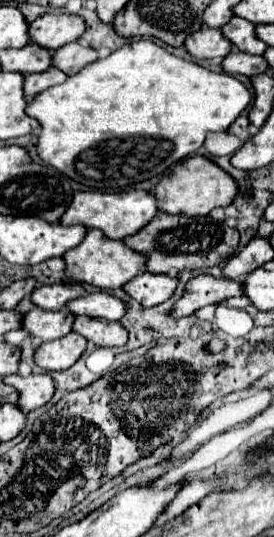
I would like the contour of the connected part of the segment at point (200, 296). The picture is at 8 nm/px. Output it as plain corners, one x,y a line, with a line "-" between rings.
200,274
200,276
194,276
184,286
184,294
174,304
174,308
170,310
170,316
172,318
190,316
198,308
204,308
208,304
218,304
218,302
222,302
226,298
232,298
232,296
242,296
240,282

